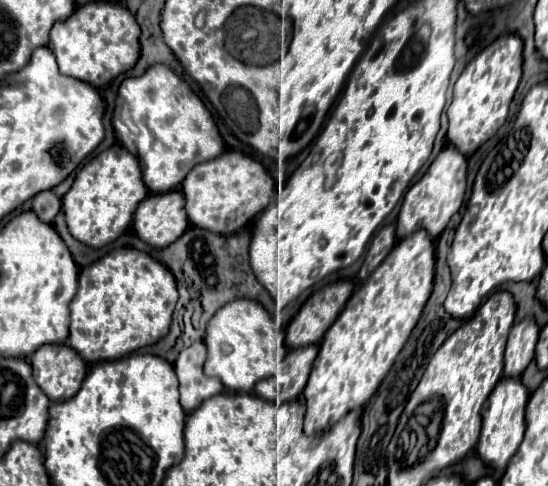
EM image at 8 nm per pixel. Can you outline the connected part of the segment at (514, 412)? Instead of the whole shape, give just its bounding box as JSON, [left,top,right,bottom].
[476,380,528,470]

